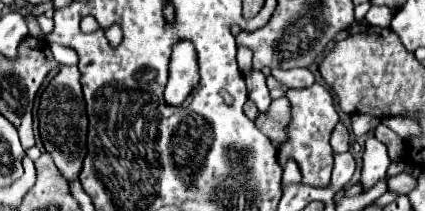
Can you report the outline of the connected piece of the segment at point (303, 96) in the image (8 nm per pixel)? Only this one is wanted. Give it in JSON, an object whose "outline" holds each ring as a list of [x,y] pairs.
{"outline":[[[314,83],[308,89],[290,89],[286,93],[292,105],[292,121],[288,127],[288,141],[280,147],[280,163],[284,165],[288,159],[294,159],[302,171],[302,183],[310,187],[328,187],[332,175],[332,147],[330,133],[338,123],[338,111],[334,107],[330,91]]]}

